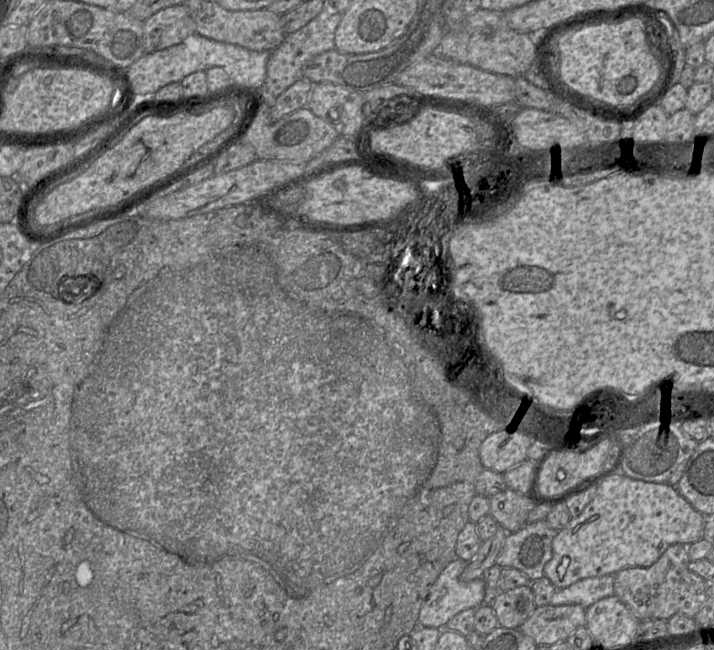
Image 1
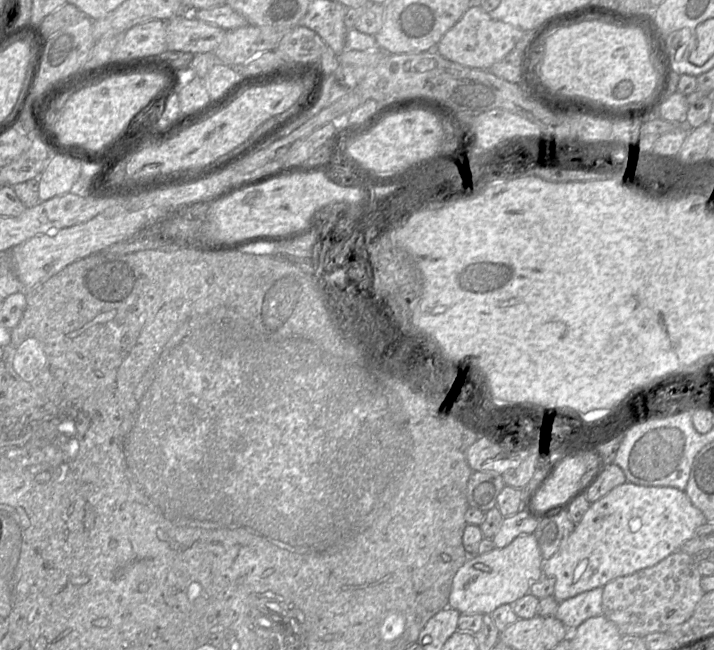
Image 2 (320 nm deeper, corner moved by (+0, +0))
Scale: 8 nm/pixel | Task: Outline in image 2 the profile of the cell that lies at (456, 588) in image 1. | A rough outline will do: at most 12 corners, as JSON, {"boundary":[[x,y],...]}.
{"boundary":[[533,534],[469,556],[448,607],[489,614],[529,593],[543,557]]}

